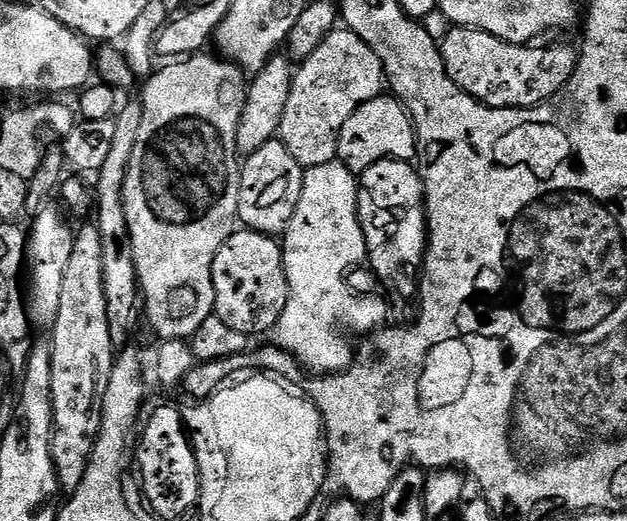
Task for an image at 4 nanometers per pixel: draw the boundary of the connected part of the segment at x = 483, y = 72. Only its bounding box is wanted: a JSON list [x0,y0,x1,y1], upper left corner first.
[440,28,576,108]

